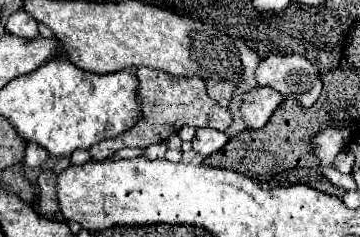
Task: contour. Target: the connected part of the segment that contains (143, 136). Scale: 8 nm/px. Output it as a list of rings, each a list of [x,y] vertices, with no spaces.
[[[145,66],[137,68],[137,76],[141,80],[139,100],[143,104],[143,118],[141,118],[141,122],[135,128],[127,130],[125,134],[121,134],[117,138],[111,138],[111,140],[103,140],[97,146],[92,146],[89,152],[95,160],[111,158],[117,150],[121,150],[125,146],[141,146],[141,148],[145,148],[145,146],[151,146],[151,144],[165,142],[169,136],[177,134],[187,124],[195,126],[195,128],[211,127],[221,132],[231,126],[231,122],[233,122],[231,112],[227,108],[221,108],[213,98],[209,98],[205,80],[201,80],[197,76],[191,76],[191,78],[171,76],[167,72],[145,68]]]

